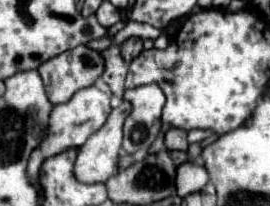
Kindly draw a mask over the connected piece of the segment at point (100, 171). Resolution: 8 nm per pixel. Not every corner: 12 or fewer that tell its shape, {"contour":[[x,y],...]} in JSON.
{"contour":[[130,105],[112,109],[104,127],[78,149],[80,183],[116,173]]}

